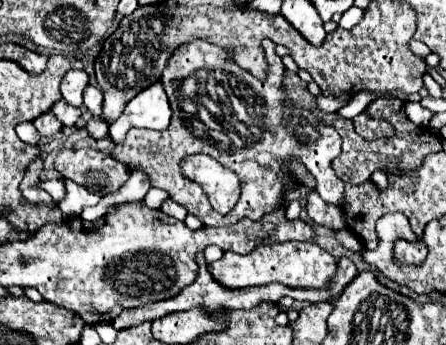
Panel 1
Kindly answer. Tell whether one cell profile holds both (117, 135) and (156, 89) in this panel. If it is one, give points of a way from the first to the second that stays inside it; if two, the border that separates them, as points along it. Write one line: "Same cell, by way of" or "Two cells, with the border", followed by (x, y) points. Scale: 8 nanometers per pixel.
Same cell, by way of (125, 121), (136, 118)

